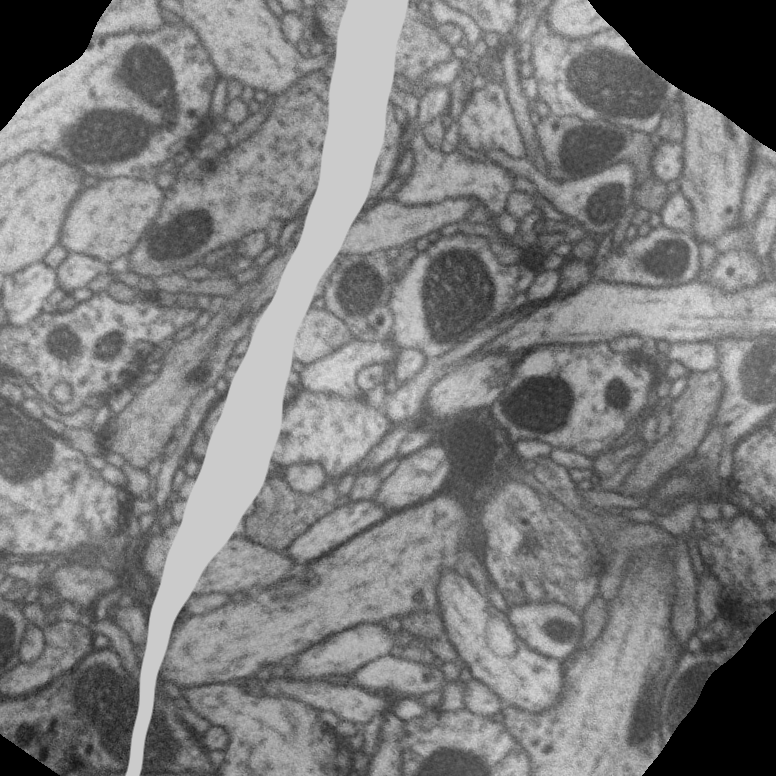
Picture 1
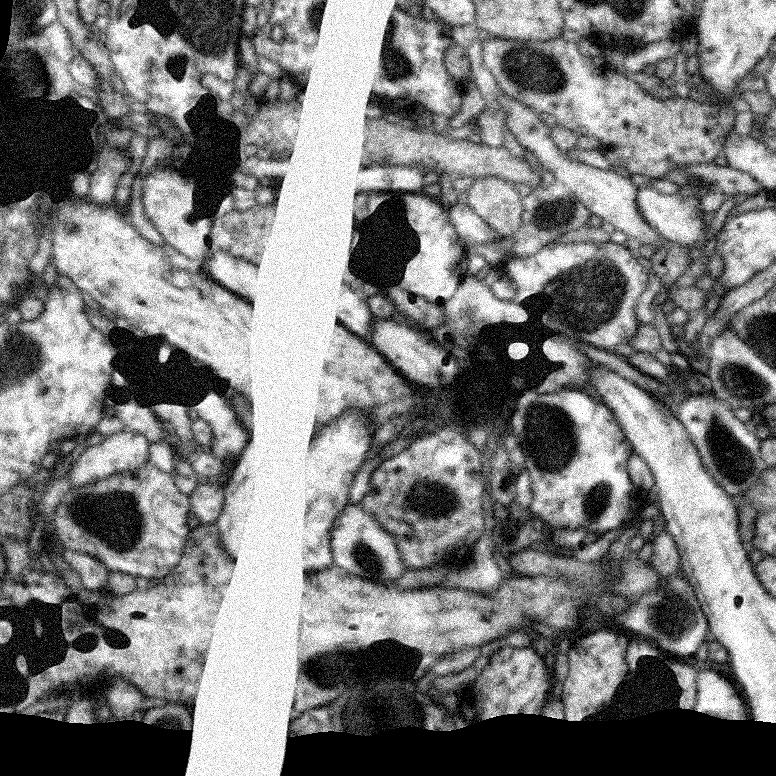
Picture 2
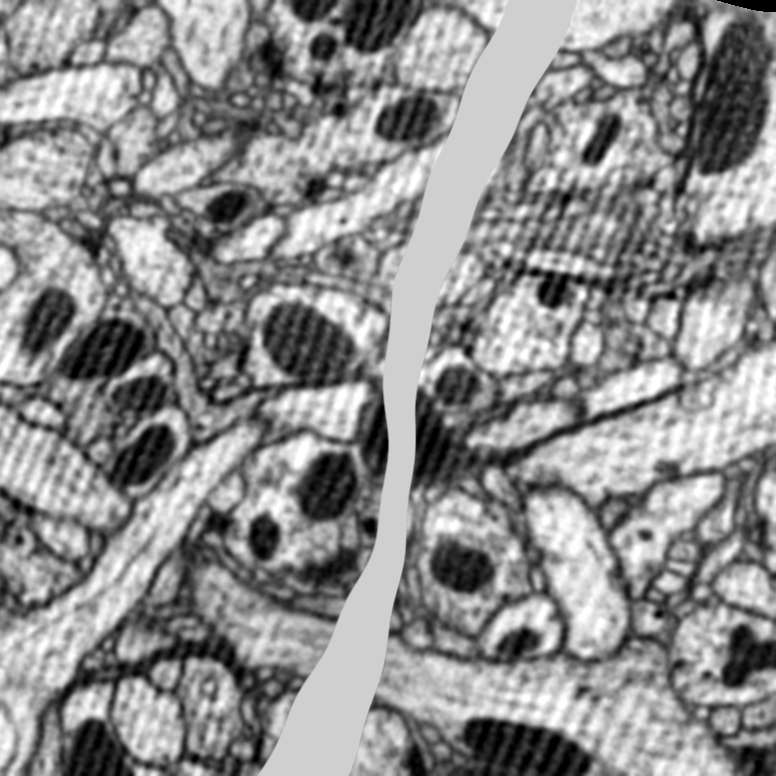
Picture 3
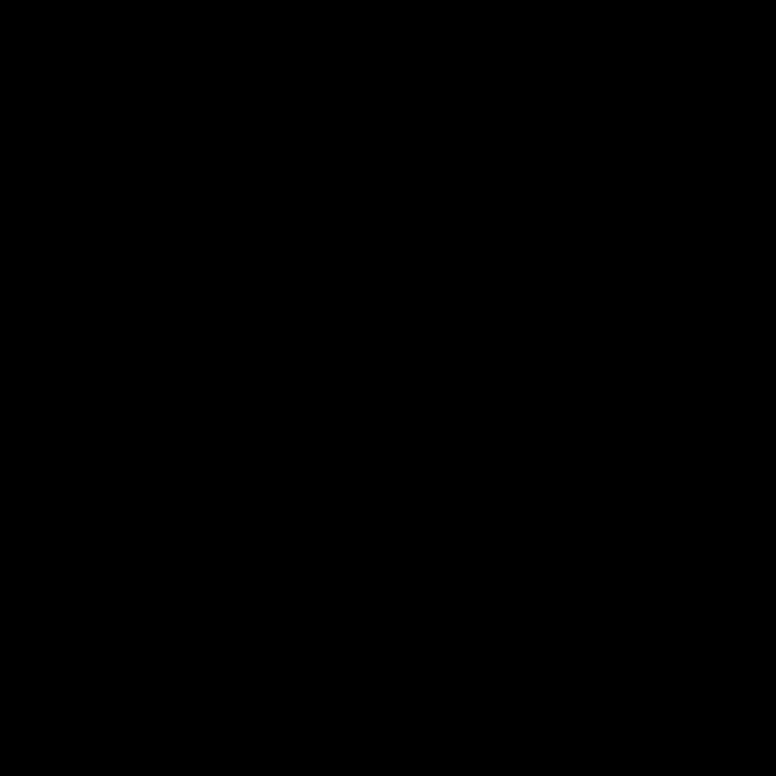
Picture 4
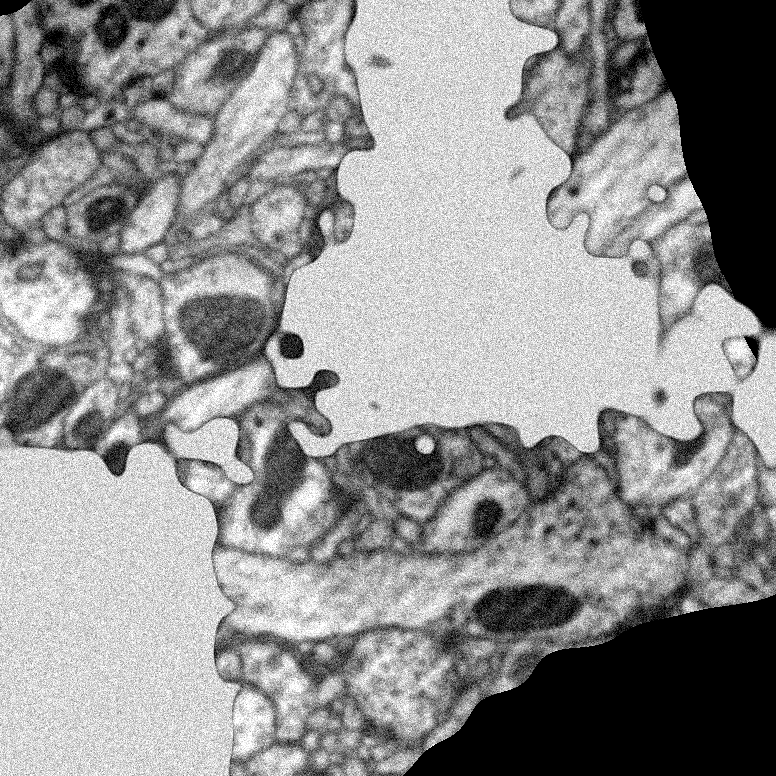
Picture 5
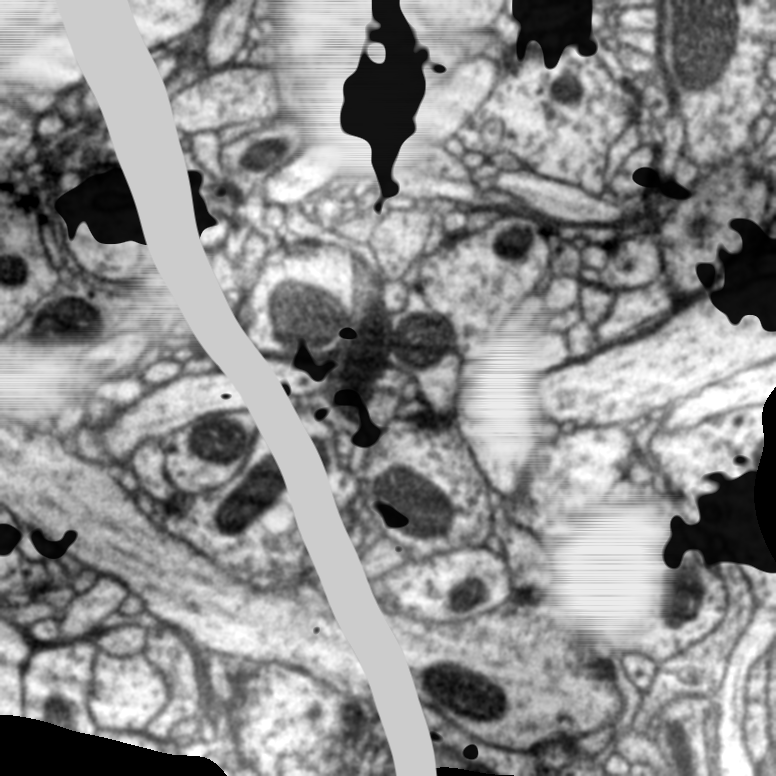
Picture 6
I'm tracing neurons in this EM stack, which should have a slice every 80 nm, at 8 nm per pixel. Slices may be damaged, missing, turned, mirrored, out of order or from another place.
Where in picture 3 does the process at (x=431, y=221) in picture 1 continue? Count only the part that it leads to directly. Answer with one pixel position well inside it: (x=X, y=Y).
(x=410, y=177)

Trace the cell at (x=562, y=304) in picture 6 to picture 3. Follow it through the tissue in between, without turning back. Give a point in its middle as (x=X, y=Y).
(x=586, y=342)

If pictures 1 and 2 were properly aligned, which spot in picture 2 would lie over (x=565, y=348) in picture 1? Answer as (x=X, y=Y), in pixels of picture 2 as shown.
(x=606, y=420)

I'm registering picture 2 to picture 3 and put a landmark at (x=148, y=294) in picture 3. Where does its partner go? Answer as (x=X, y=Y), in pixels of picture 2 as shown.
(x=747, y=280)

